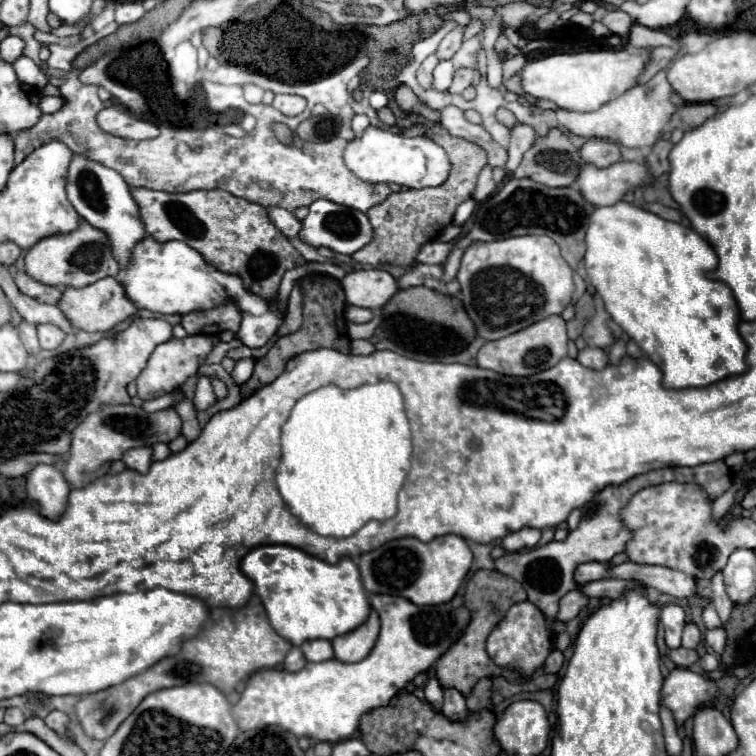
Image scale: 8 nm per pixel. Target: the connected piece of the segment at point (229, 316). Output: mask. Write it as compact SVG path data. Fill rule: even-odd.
M227 302L225 306L213 308L209 312L191 312L183 316L181 326L187 330L189 336L205 334L205 336L219 336L225 330L231 330L237 334L239 328L239 310L233 302Z

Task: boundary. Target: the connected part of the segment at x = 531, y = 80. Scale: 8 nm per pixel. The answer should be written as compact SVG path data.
M623 48L577 54L551 54L539 60L529 60L521 70L521 88L525 94L551 100L563 110L591 112L637 84L637 78L647 64L649 52L651 48Z

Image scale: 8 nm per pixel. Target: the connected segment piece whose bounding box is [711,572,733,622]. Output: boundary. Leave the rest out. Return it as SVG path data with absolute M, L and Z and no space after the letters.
M717 572L713 576L713 606L721 618L721 622L727 622L729 616L731 616L731 610L733 610L733 604L725 592L725 586L723 586L723 576Z

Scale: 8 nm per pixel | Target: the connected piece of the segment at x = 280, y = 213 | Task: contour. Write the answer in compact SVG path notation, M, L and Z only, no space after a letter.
M269 208L269 216L271 216L273 224L275 224L287 238L299 238L299 232L301 232L303 224L301 224L289 210Z

